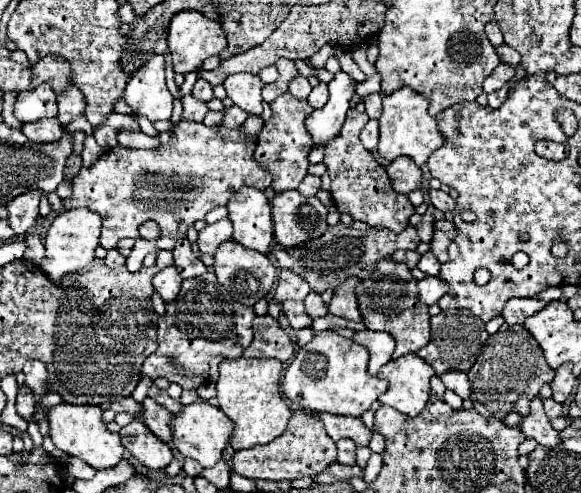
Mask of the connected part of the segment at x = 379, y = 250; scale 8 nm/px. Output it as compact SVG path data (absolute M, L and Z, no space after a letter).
M339 222L337 226L329 226L319 240L311 240L303 244L303 248L295 248L295 252L287 254L279 246L275 246L273 258L277 268L291 268L299 276L303 276L303 280L307 280L315 292L321 294L325 290L337 288L343 280L351 276L363 280L363 276L369 276L371 268L383 256L391 256L395 250L415 250L417 246L419 246L419 236L411 224L401 234L395 234L391 230L375 230L375 228L355 230Z

